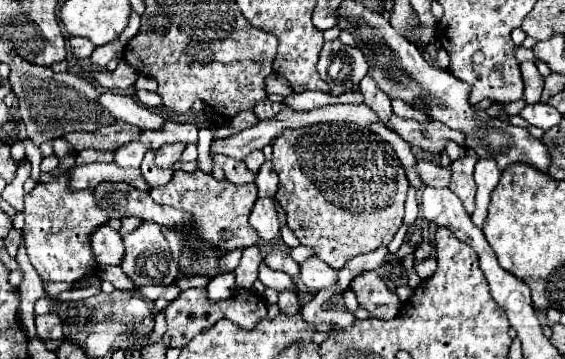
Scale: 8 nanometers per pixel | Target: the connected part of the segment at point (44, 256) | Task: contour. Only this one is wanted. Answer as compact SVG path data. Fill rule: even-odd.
M61 174L51 182L37 182L37 186L25 194L25 248L33 268L43 282L69 282L75 284L97 270L89 238L91 234L109 222L109 216L95 200L95 188L71 190L69 174Z

